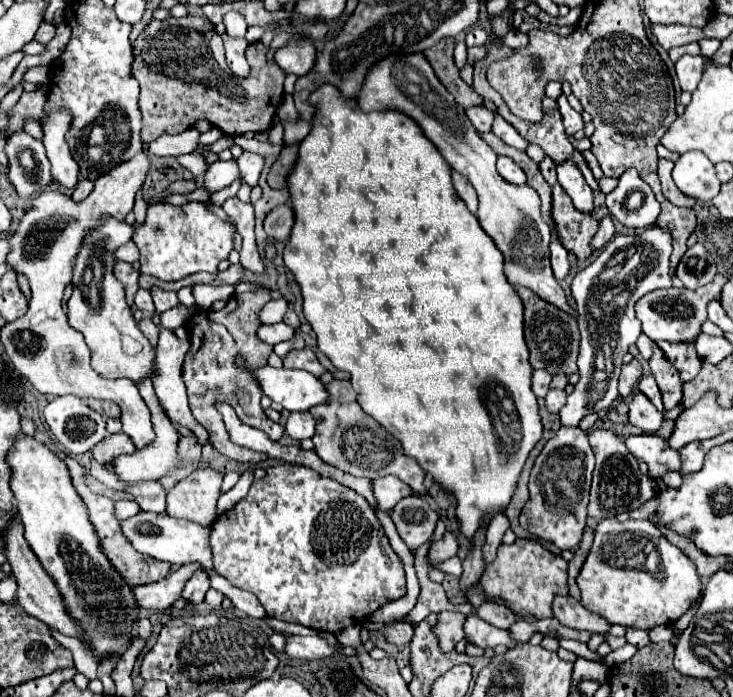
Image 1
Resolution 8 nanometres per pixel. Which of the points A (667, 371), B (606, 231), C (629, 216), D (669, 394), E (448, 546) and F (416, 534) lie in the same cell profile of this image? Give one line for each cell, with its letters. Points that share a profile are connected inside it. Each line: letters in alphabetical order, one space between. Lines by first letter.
A D
B
C
E
F

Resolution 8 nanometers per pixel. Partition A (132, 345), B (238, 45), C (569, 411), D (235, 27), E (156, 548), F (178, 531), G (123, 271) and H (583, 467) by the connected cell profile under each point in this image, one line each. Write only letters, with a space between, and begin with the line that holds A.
A
B
C
D
E F
G
H

